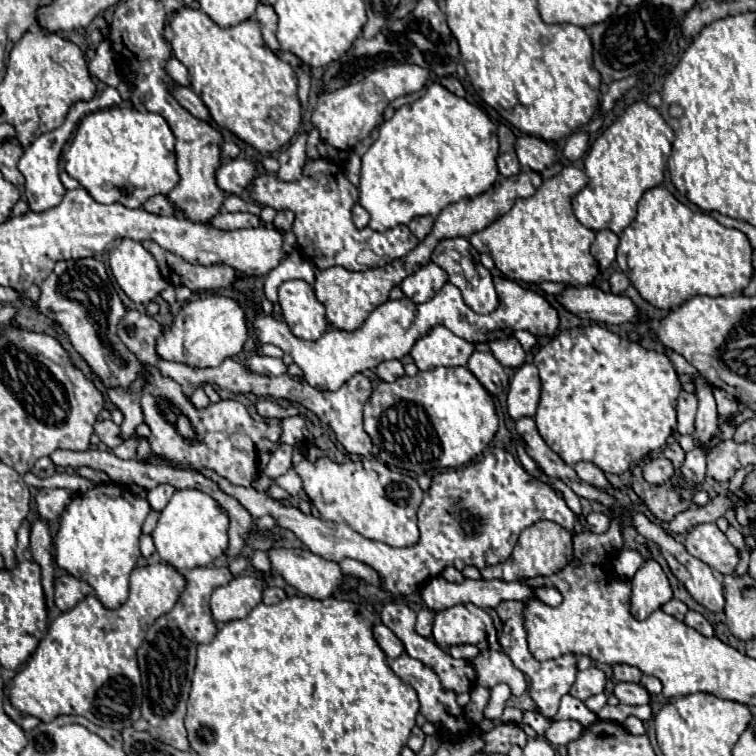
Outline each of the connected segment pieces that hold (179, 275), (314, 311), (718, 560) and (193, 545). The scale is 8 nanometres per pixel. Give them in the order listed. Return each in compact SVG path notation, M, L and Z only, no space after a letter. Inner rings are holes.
M145 240L141 242L157 260L163 276L173 286L187 286L191 292L199 290L219 290L219 288L233 288L237 280L237 272L225 264L215 266L195 266L183 260L181 256L163 250L157 242Z
M283 282L279 286L279 304L285 322L297 338L317 340L327 332L325 306L315 298L315 292L307 282Z
M699 524L697 528L691 528L687 532L685 548L719 574L733 574L741 560L739 550L727 540L717 524Z
M177 490L165 510L159 514L157 526L153 530L153 542L161 560L177 570L189 570L197 566L209 566L227 550L227 512L203 492L197 490Z

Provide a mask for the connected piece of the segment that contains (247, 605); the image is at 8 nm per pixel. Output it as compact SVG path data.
M235 576L229 584L219 586L211 594L211 614L215 622L231 622L245 618L261 602L263 584L251 576Z

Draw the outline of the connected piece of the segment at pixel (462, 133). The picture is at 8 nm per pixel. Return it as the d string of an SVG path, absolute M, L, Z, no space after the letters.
M433 82L425 96L413 104L401 106L395 116L379 126L379 138L361 158L361 182L359 182L359 204L369 212L369 228L385 232L397 224L409 224L419 216L437 216L445 206L455 204L463 198L475 198L487 192L497 180L497 126L487 114L445 90Z

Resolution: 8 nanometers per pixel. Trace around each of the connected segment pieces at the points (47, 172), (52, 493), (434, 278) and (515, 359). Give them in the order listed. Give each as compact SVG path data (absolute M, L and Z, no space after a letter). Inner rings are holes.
M107 87L105 91L98 97L95 97L95 100L91 102L77 102L73 104L67 120L63 126L51 130L51 132L45 132L41 134L21 156L19 160L19 172L25 176L25 196L27 196L27 202L29 202L29 208L37 214L41 212L47 212L49 208L55 208L63 196L65 196L65 186L61 184L59 180L59 156L61 156L61 150L63 150L63 144L69 140L71 136L71 130L75 126L75 122L85 116L89 110L99 110L106 107L111 107L114 105L120 105L123 102L118 90L113 87Z
M41 488L37 492L37 512L43 520L57 524L61 520L63 510L67 508L67 504L71 502L71 492L65 488Z
M429 262L419 272L407 276L401 282L401 290L405 292L407 298L421 304L421 302L427 302L429 298L433 298L445 286L445 282L447 282L447 272L441 266Z
M513 336L493 340L489 342L489 348L493 356L497 356L497 360L501 360L501 364L505 364L507 368L519 368L525 362L525 350Z

